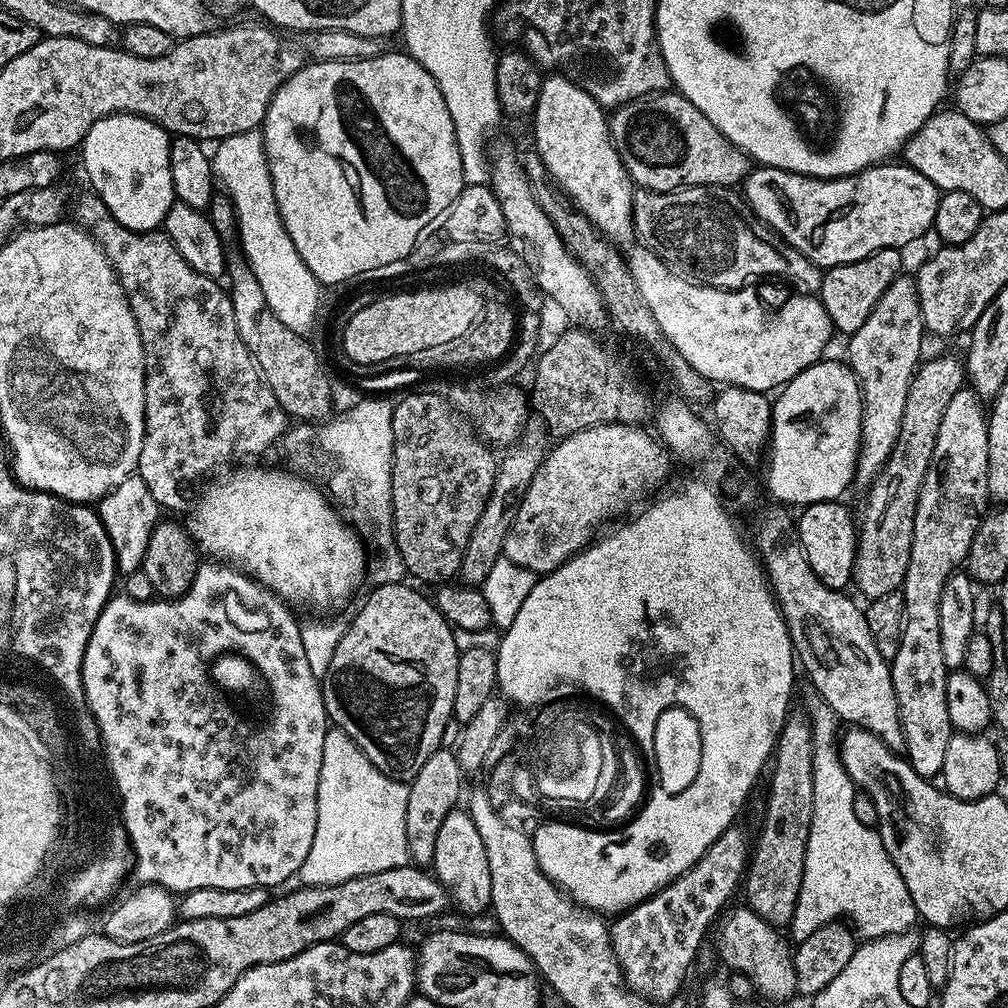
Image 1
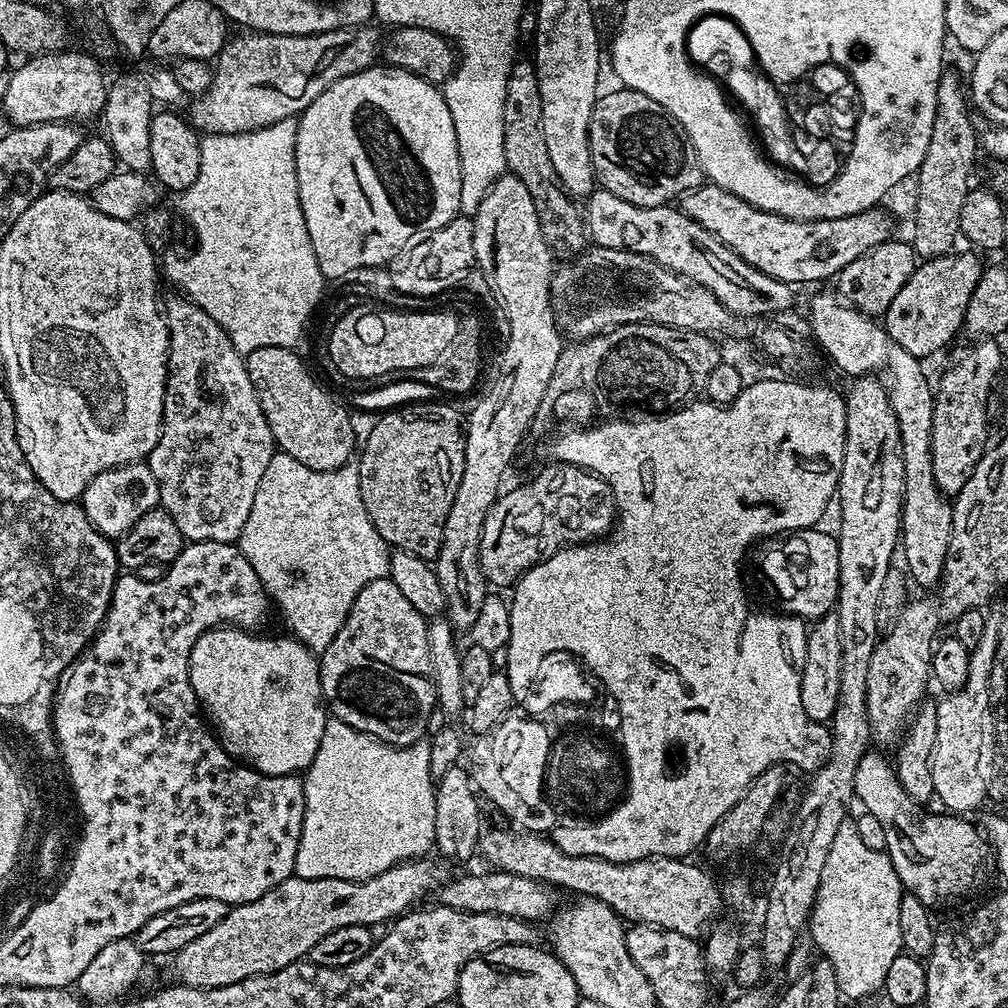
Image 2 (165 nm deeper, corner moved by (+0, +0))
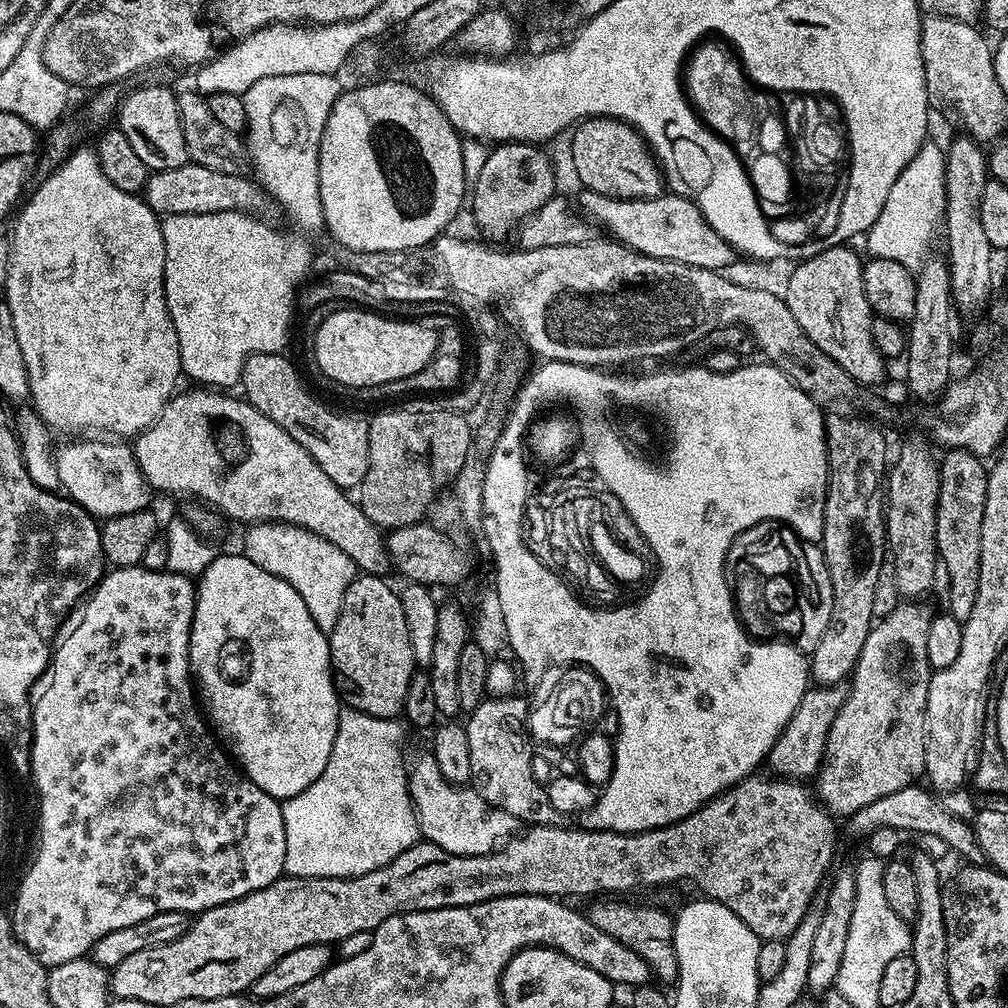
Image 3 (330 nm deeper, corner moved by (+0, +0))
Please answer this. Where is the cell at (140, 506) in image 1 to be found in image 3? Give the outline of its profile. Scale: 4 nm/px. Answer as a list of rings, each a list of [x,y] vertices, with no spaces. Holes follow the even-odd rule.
[[[88,438],[73,439],[76,440],[73,444],[59,446],[55,453],[59,487],[68,499],[85,508],[90,515],[104,520],[145,511],[151,505],[148,503],[154,492],[138,466],[135,451],[116,438],[84,439]]]

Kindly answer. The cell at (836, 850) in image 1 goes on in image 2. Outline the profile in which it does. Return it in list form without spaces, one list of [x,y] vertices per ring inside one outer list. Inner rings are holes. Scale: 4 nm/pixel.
[[[855,819],[844,820],[842,826],[838,826],[838,834],[834,834],[830,854],[826,854],[826,866],[822,870],[810,917],[811,943],[814,948],[816,943],[819,955],[828,960],[830,966],[834,966],[841,997],[860,1000],[863,996],[879,993],[883,989],[886,970],[890,970],[894,958],[902,954],[902,930],[898,927],[901,895],[902,885],[887,851],[870,850],[870,846],[865,846],[862,838],[858,838]]]

